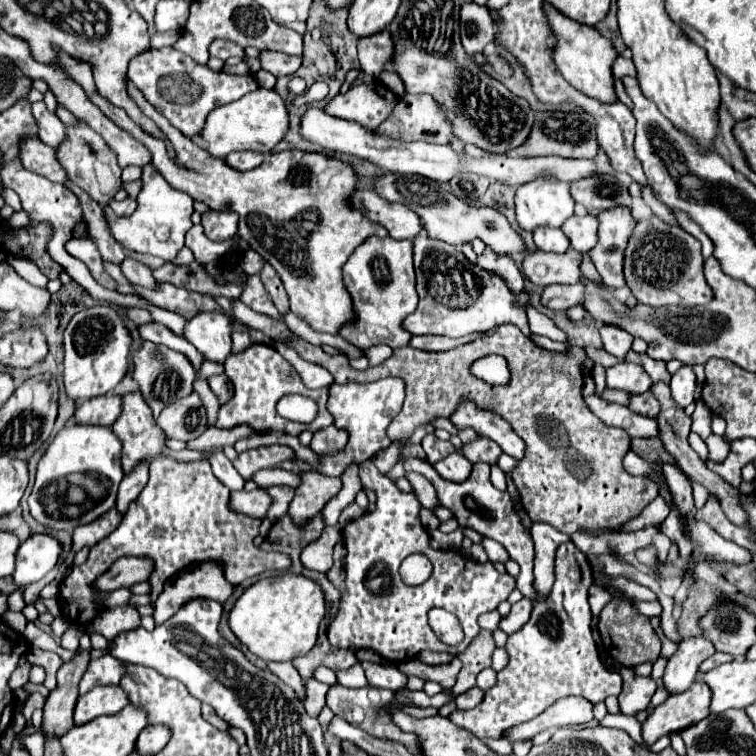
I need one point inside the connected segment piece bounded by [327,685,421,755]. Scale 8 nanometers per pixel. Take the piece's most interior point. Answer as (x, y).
(361, 707)

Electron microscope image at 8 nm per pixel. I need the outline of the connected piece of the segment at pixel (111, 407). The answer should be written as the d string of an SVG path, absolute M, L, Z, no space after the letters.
M103 395L81 403L75 411L75 421L89 425L113 425L119 415L121 415L121 397Z

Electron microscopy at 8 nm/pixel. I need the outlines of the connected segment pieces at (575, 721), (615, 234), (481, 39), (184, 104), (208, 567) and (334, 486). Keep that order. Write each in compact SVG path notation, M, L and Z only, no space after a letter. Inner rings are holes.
M565 697L553 703L553 707L545 709L537 719L531 719L529 723L521 723L517 731L509 731L509 741L525 741L533 739L537 733L549 727L567 727L567 725L583 725L593 719L593 703L587 699L577 697Z
M613 207L601 211L597 219L599 241L589 251L589 257L607 287L623 287L623 251L629 233L635 227L635 219L631 217L631 211L627 207Z
M465 3L460 10L461 43L469 55L477 55L495 39L493 19L487 7Z
M147 49L139 53L129 63L129 79L145 95L145 99L165 115L173 127L177 127L185 137L201 135L209 111L227 105L235 99L241 99L245 93L259 87L253 75L229 75L225 71L213 71L209 65L199 65L189 55L173 49Z
M201 563L169 579L169 583L165 583L165 591L155 603L155 623L165 623L193 599L213 599L223 605L233 593L233 585L223 577L225 575L221 575L221 569L215 563Z
M307 473L301 475L301 487L295 491L295 499L289 505L289 517L297 525L309 523L315 515L323 511L325 504L335 496L342 487L339 477L319 475L319 473ZM302 505L302 507L293 507Z

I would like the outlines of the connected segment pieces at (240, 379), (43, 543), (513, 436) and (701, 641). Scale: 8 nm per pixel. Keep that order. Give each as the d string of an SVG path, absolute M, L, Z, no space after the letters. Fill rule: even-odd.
M255 343L251 345L247 351L243 353L231 353L225 359L225 375L229 377L229 381L233 383L233 397L221 405L219 409L219 419L217 419L217 427L229 429L229 427L237 427L237 425L249 425L255 431L285 431L289 435L299 435L301 431L319 431L323 427L329 427L333 421L333 417L329 415L329 411L325 409L327 403L327 395L329 389L307 389L299 377L299 373L293 369L293 365L289 361L285 361L273 347L269 345L261 345ZM287 393L299 393L299 395L307 395L311 399L315 399L315 403L319 405L319 415L313 423L293 423L283 419L275 405L277 401L287 395Z
M33 533L17 551L15 581L23 587L39 581L57 565L61 551L63 545L59 539L45 533Z
M467 399L465 403L457 405L449 419L457 429L473 427L481 437L495 441L503 449L503 453L515 459L523 459L525 443L521 443L521 437L509 427L509 423L501 415L481 409Z
M705 635L683 639L675 655L667 661L667 669L663 675L663 685L669 689L669 693L685 691L695 681L699 665L713 653L715 647Z

